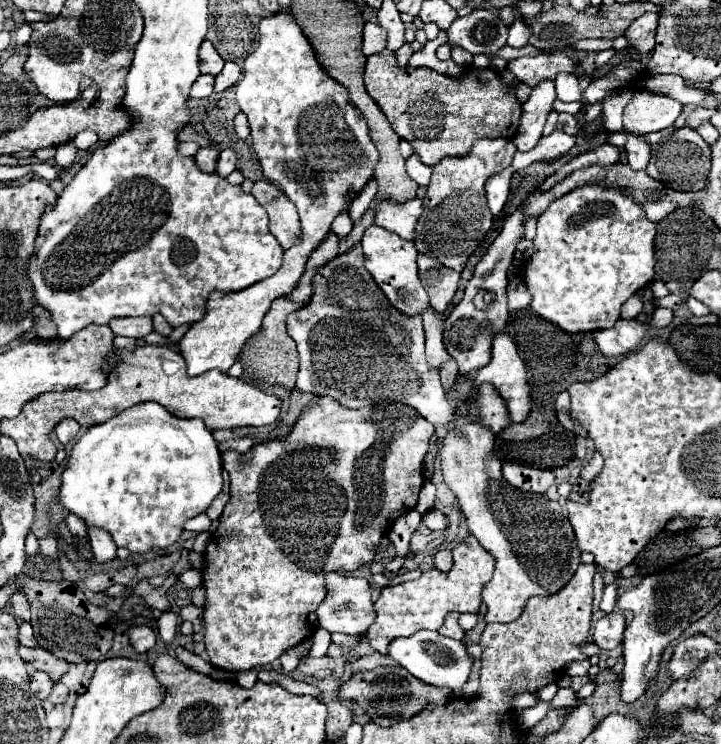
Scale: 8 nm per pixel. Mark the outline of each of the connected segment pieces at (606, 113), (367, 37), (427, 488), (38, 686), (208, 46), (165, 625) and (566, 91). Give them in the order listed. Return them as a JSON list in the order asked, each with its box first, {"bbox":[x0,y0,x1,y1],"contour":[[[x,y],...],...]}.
[{"bbox":[602,88,632,132],"contour":[[[623,88],[622,92],[612,92],[602,102],[602,120],[606,130],[616,130],[624,132],[624,126],[621,123],[621,113],[624,107],[632,99],[632,90]]]},{"bbox":[362,22,386,56],"contour":[[[366,22],[362,32],[362,54],[372,56],[376,52],[382,52],[384,44],[386,44],[386,30],[374,22]]]},{"bbox":[416,482,434,514],"contour":[[[426,482],[424,484],[424,488],[422,488],[422,492],[420,492],[420,498],[418,498],[418,504],[416,504],[416,510],[420,512],[420,514],[424,514],[426,510],[430,510],[432,506],[434,506],[434,484],[432,482]]]},{"bbox":[30,670,52,700],"contour":[[[36,670],[34,674],[32,674],[32,678],[30,678],[30,690],[40,698],[40,700],[44,700],[48,694],[50,694],[50,690],[52,690],[52,680],[50,680],[50,676],[46,676],[46,672],[42,672],[42,670]]]},{"bbox":[200,40,224,74],"contour":[[[204,40],[202,42],[202,52],[200,52],[200,72],[218,74],[222,70],[222,66],[224,66],[224,60],[220,58],[220,54],[212,46],[212,42]]]},{"bbox":[156,612,178,644],"contour":[[[162,612],[162,616],[156,622],[158,626],[158,634],[162,638],[164,644],[172,644],[178,632],[178,622],[176,622],[176,614],[174,612]]]},{"bbox":[556,72,580,102],"contour":[[[560,72],[556,78],[556,94],[558,94],[558,100],[562,102],[572,102],[572,100],[580,100],[580,86],[578,86],[578,78],[574,74],[566,74],[566,72]]]}]

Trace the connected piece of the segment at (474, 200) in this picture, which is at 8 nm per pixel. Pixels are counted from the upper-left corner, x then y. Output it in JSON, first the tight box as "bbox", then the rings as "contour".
{"bbox":[416,138,516,272],"contour":[[[482,138],[464,156],[442,158],[432,172],[430,184],[426,186],[424,212],[416,222],[416,250],[434,260],[444,262],[446,268],[462,272],[466,260],[478,248],[480,240],[492,226],[492,212],[486,204],[484,182],[488,176],[508,168],[516,152],[514,138]]]}

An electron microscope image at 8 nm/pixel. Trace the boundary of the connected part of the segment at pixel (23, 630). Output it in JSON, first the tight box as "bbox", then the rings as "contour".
{"bbox":[18,622,36,646],"contour":[[[20,622],[20,636],[18,636],[18,640],[20,640],[20,644],[22,646],[36,646],[36,640],[34,640],[34,636],[32,636],[32,626],[30,626],[30,622]]]}

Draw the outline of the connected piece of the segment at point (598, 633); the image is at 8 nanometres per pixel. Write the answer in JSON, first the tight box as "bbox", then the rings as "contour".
{"bbox":[592,610,624,650],"contour":[[[618,610],[602,616],[596,622],[594,632],[592,632],[594,642],[602,650],[614,650],[622,642],[622,634],[624,634],[624,616]]]}

